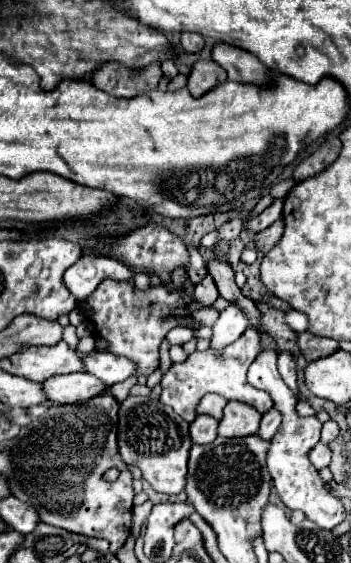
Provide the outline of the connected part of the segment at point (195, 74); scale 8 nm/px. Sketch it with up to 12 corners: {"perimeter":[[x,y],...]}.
{"perimeter":[[198,61],[188,77],[192,97],[202,97],[226,79],[216,61]]}

